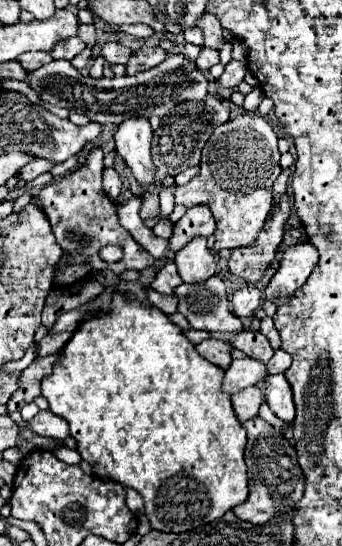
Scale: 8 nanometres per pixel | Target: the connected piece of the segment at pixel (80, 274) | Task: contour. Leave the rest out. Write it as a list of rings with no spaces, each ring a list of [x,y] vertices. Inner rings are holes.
[[[95,146],[89,152],[87,162],[81,168],[69,172],[61,180],[47,184],[41,190],[37,190],[37,188],[31,190],[31,200],[39,204],[39,208],[45,212],[47,220],[51,222],[53,234],[57,236],[57,244],[63,248],[63,252],[69,254],[65,268],[61,268],[61,272],[57,272],[57,276],[55,276],[57,288],[69,288],[75,282],[83,282],[87,272],[97,272],[97,270],[113,270],[115,274],[121,274],[125,270],[137,270],[139,272],[139,270],[149,268],[155,262],[153,256],[149,256],[149,252],[145,252],[133,240],[133,236],[129,236],[129,232],[119,224],[119,218],[115,214],[115,204],[101,190],[101,174],[103,174],[103,152],[99,146]],[[69,232],[91,236],[91,240],[87,240],[87,252],[85,254],[81,254],[79,250],[75,250],[75,252],[69,250],[71,248],[69,244],[73,244],[73,240],[69,240]],[[105,244],[117,244],[123,248],[123,258],[117,264],[105,264],[99,258],[99,250]]]

